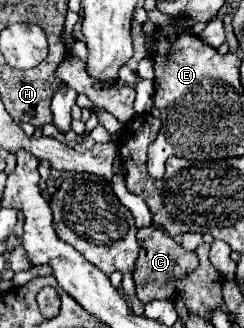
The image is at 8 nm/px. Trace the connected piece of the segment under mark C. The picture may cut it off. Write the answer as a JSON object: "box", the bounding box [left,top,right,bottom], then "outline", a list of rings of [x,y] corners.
{"box":[132,226,198,304],"outline":[[[156,226],[140,228],[138,230],[138,244],[140,244],[140,256],[136,260],[136,270],[132,274],[138,300],[142,304],[148,304],[152,300],[172,300],[176,294],[174,280],[180,278],[182,274],[196,270],[196,266],[198,266],[196,252],[184,250],[180,244],[176,244],[168,234],[164,234]]]}

